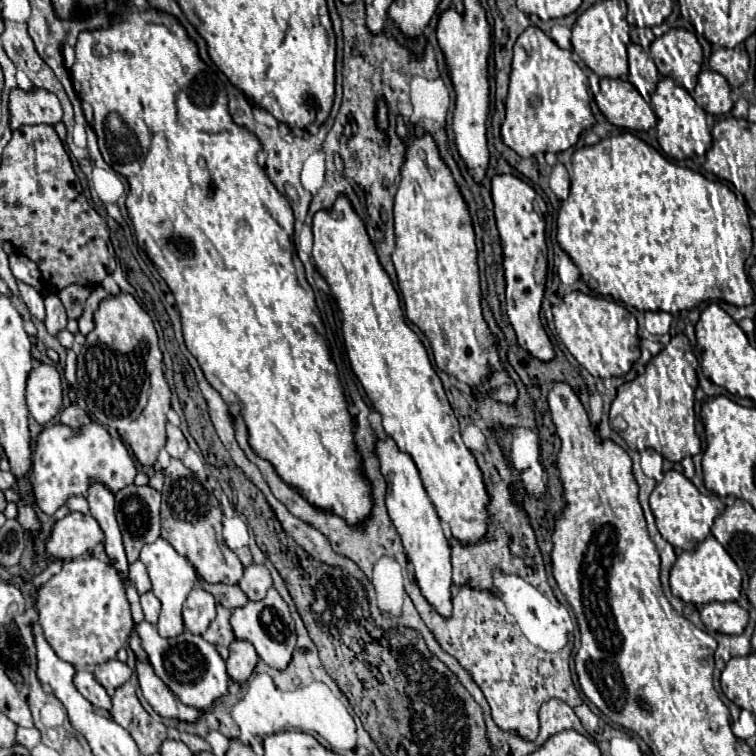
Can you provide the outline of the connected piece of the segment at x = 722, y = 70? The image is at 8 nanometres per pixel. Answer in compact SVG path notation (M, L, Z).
M718 49L710 57L710 69L724 75L732 89L738 89L746 81L748 53L744 49Z

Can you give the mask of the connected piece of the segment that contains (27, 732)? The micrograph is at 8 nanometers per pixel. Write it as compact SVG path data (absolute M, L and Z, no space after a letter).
M18 727L16 739L18 739L18 743L20 743L20 745L24 745L26 749L34 749L34 747L40 743L40 731L38 731L36 727L32 727L32 729Z

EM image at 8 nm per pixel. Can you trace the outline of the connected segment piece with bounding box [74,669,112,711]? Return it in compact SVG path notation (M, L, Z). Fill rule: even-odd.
M78 669L76 671L76 681L74 681L76 689L94 705L98 705L100 709L108 711L112 707L112 701L106 693L106 689L94 679L94 675L90 671L84 671L84 669Z

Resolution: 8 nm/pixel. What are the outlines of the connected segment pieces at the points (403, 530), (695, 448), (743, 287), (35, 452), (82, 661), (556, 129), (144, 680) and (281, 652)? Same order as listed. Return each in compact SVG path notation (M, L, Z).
M392 439L378 441L376 443L376 453L380 457L380 469L382 475L388 483L388 493L386 493L386 507L392 523L396 525L396 531L402 539L404 551L408 561L414 567L414 577L416 583L424 595L424 599L434 607L434 611L448 619L452 617L452 565L450 565L450 543L444 537L442 523L436 515L436 509L432 501L428 499L418 469L414 461L398 451Z
M681 333L673 336L670 343L656 357L652 357L646 371L638 379L618 387L618 395L609 410L609 420L611 427L628 443L629 449L656 449L658 453L662 451L662 457L672 463L680 463L684 457L700 453L694 411L698 366L688 338Z
M620 133L614 137L606 137L596 145L582 147L574 151L572 155L572 185L568 199L560 205L558 211L558 243L560 247L570 255L570 259L576 263L576 267L582 273L582 281L598 295L612 297L614 301L622 301L630 307L636 307L638 311L666 311L670 315L676 315L682 309L694 309L696 305L704 301L726 301L736 307L752 305L754 301L754 289L746 277L746 259L752 251L752 228L749 223L749 211L744 200L739 200L724 183L720 181L708 181L696 171L690 171L686 167L670 163L666 157L662 157L654 147L646 145L642 139L638 139L632 133Z
M96 421L84 425L84 429L68 429L68 425L46 425L32 449L32 469L30 483L34 489L36 505L46 515L54 515L58 507L66 505L68 497L88 497L88 485L100 481L112 493L130 485L138 469L132 451L120 437L112 437L108 429Z
M94 557L66 561L62 571L38 589L36 611L54 653L76 667L100 665L114 659L118 649L128 643L134 627L122 579L110 563Z
M528 27L514 45L510 87L506 97L506 119L502 123L502 141L514 149L520 157L532 157L536 153L562 153L576 145L582 131L592 129L594 115L590 109L590 91L588 77L572 59L570 51L560 49L548 35L544 35L538 27Z
M136 661L136 671L138 671L140 687L142 687L146 701L160 717L170 717L170 719L188 721L188 723L196 723L202 717L198 709L186 707L178 701L178 697L154 675L154 669L150 663Z
M274 587L268 591L268 595L262 601L248 601L246 607L234 609L232 617L230 617L230 625L232 625L236 639L252 643L258 657L268 667L284 671L288 667L288 663L292 661L292 653L296 647L294 621L292 621L292 615L288 611L288 605L284 603L284 599L278 595L278 591Z

